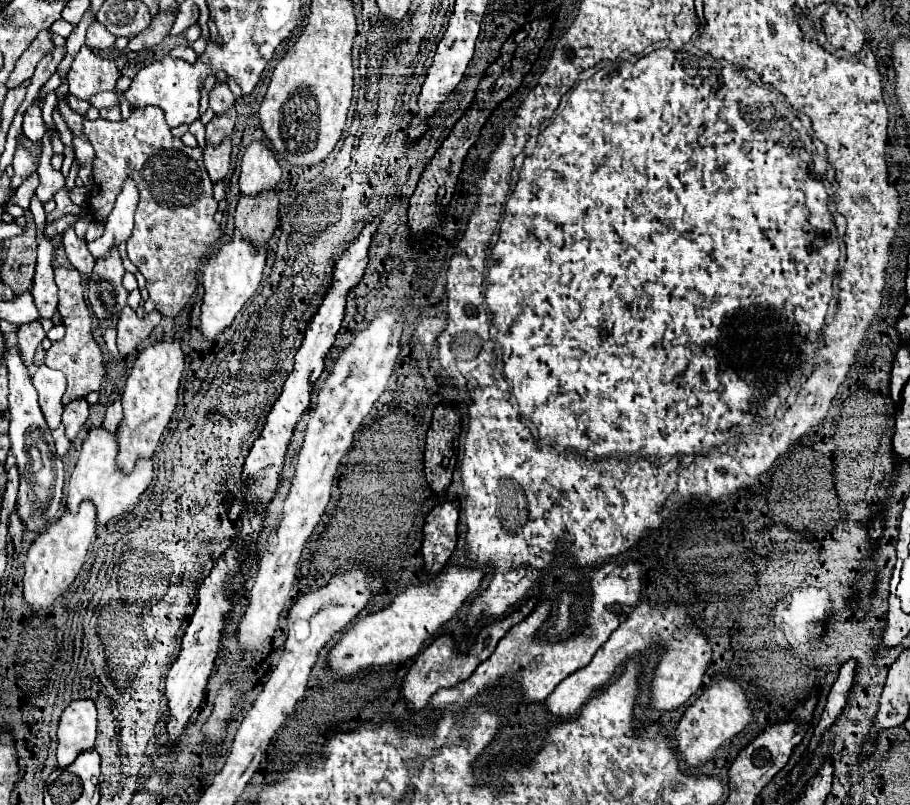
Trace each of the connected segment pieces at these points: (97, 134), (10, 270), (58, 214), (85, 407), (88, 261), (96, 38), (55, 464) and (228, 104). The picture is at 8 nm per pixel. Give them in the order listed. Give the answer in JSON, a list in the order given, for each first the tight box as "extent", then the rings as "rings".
[{"extent":[83,106,221,318],"rings":[[[157,106],[135,108],[127,120],[85,120],[83,130],[95,148],[93,190],[89,196],[89,214],[97,222],[105,222],[111,214],[115,198],[123,182],[131,178],[139,190],[139,206],[135,212],[135,228],[127,240],[127,256],[147,280],[149,298],[145,312],[159,310],[163,316],[175,318],[197,290],[195,270],[199,258],[219,240],[221,230],[213,220],[217,202],[213,200],[213,184],[203,166],[203,150],[189,148],[175,138],[165,124],[163,110]]]},{"extent":[1,212,37,296],"rings":[[[25,212],[27,226],[25,232],[9,240],[7,262],[1,272],[1,280],[19,296],[23,290],[31,286],[35,274],[35,256],[37,256],[37,240],[35,240],[35,222],[31,212]]]},{"extent":[47,187,81,222],"rings":[[[65,187],[55,194],[56,208],[53,212],[47,214],[47,222],[57,222],[59,218],[63,218],[67,214],[80,215],[81,207],[73,204],[68,195],[69,193],[65,190]]]},{"extent":[63,400,89,440],"rings":[[[75,400],[75,402],[69,402],[65,406],[63,426],[65,426],[65,432],[67,432],[69,440],[73,440],[81,432],[87,416],[89,416],[89,404],[87,404],[87,400]]]},{"extent":[63,226,95,276],"rings":[[[69,226],[65,232],[63,232],[63,248],[65,248],[65,254],[69,258],[69,262],[85,276],[91,276],[91,270],[95,266],[95,258],[91,256],[91,252],[87,250],[87,246],[83,244],[85,240],[79,240],[75,236],[75,230]]]},{"extent":[85,22,115,50],"rings":[[[93,22],[87,30],[87,40],[85,40],[85,46],[91,48],[91,50],[105,50],[105,48],[111,48],[115,44],[115,36],[105,28],[105,26],[99,26],[99,22]]]},{"extent":[5,348,63,534],"rings":[[[9,348],[5,350],[5,366],[9,370],[9,438],[11,438],[11,452],[17,460],[19,468],[19,494],[17,494],[17,516],[21,524],[39,534],[51,522],[59,518],[61,506],[61,492],[63,492],[63,462],[55,452],[55,440],[51,436],[51,428],[47,426],[43,412],[37,404],[37,392],[31,384],[31,376],[27,366],[23,364],[19,350]]]},{"extent":[209,84,235,116],"rings":[[[215,84],[215,88],[209,92],[209,108],[219,116],[225,114],[235,106],[235,96],[231,94],[227,84]]]}]

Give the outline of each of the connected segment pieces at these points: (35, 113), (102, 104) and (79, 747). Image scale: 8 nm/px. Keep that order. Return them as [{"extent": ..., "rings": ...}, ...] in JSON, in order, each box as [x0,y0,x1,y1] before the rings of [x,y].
[{"extent":[23,104,45,142],"rings":[[[31,104],[29,110],[25,110],[25,114],[23,114],[23,132],[33,142],[41,140],[41,136],[45,134],[45,124],[43,124],[43,118],[41,118],[41,108],[37,104]]]},{"extent":[89,90,121,108],"rings":[[[111,90],[111,92],[99,92],[97,96],[93,96],[91,100],[89,100],[95,108],[115,108],[115,106],[119,106],[121,104],[121,100],[119,100],[119,94],[115,92],[115,90]]]},{"extent":[57,700,97,768],"rings":[[[93,700],[71,702],[59,720],[59,746],[57,746],[57,766],[67,768],[75,762],[77,754],[93,750],[97,732],[97,710]]]}]

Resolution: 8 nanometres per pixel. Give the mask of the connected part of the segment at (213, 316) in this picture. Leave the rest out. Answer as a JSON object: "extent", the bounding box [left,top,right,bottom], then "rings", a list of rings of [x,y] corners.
{"extent":[199,240,265,342],"rings":[[[231,240],[229,244],[225,244],[219,252],[211,256],[203,272],[205,296],[203,296],[201,316],[199,316],[201,334],[209,342],[215,342],[215,338],[231,326],[231,322],[235,320],[243,304],[257,292],[263,266],[265,266],[265,248],[255,248],[245,240]]]}

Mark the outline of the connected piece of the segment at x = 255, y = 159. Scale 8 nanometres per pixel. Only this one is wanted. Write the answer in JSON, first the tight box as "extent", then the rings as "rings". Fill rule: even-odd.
{"extent":[239,142,281,196],"rings":[[[253,142],[241,160],[239,190],[243,196],[255,196],[265,190],[275,190],[281,180],[281,168],[275,154],[261,142]]]}

